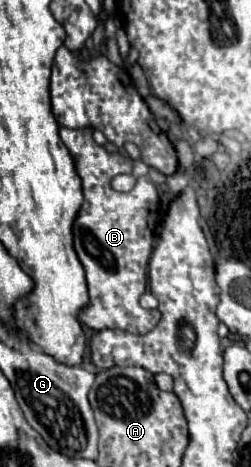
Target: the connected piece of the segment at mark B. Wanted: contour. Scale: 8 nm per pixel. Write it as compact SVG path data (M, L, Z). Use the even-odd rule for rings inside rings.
M60 129L60 137L68 151L76 155L76 169L78 175L82 177L84 185L84 203L82 209L74 221L74 247L80 255L80 261L86 269L86 279L88 279L88 291L90 291L90 305L80 313L80 321L88 325L90 329L124 329L134 335L146 335L152 331L158 321L160 321L160 311L158 309L144 309L140 305L140 295L146 291L148 261L152 253L156 235L154 234L159 221L159 197L155 185L152 185L146 177L138 177L136 185L130 193L118 193L112 189L110 181L112 177L120 173L130 173L132 171L132 159L124 155L112 155L104 147L100 147L92 135L90 129Z

